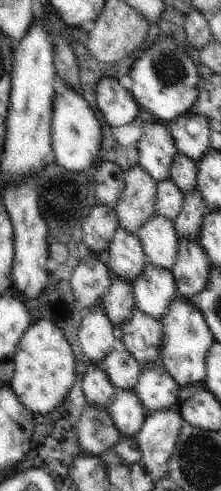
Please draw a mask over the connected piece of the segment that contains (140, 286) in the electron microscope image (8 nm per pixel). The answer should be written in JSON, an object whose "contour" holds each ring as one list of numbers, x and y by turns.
{"contour":[[149,262,132,286,136,308,155,319,162,320,177,298,177,283,172,273]]}

